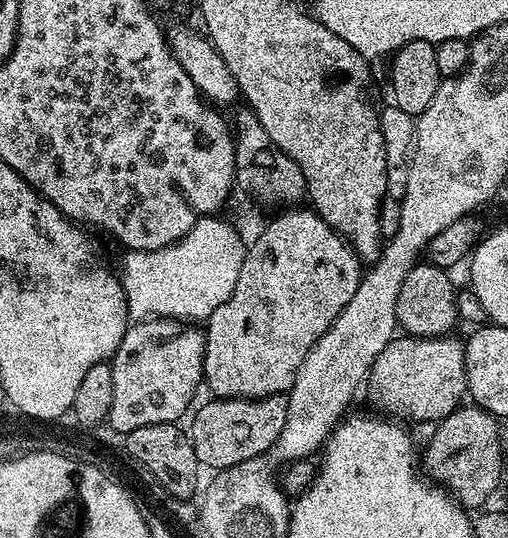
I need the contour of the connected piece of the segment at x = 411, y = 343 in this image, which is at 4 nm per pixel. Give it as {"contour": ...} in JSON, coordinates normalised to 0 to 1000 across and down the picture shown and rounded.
{"contour":[[[791,619],[756,641],[756,656],[740,664],[726,690],[730,745],[754,757],[762,764],[754,766],[778,781],[809,779],[815,786],[844,790],[858,790],[898,758],[911,755],[921,734],[917,647],[907,628],[892,626],[886,619],[862,628],[823,628]]]}

